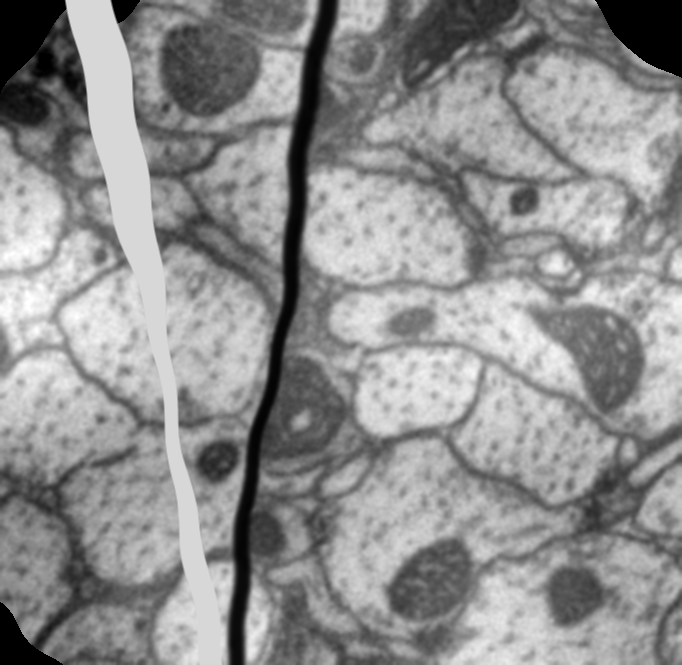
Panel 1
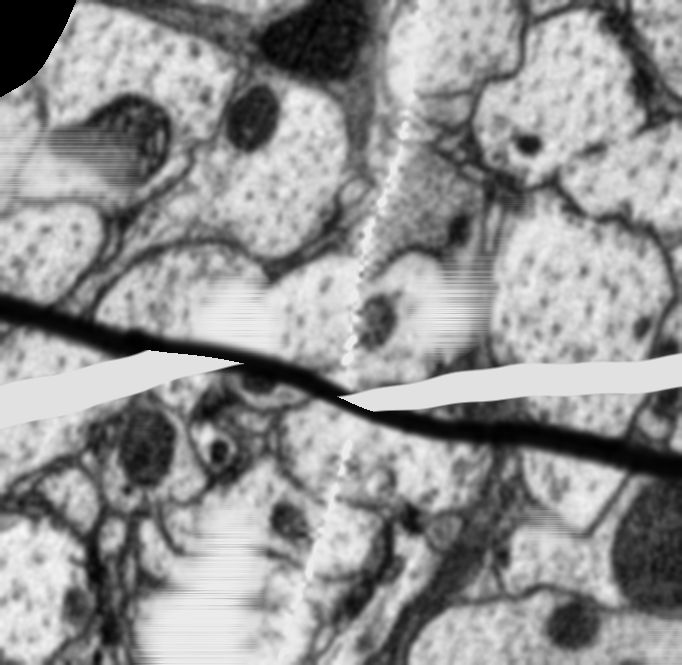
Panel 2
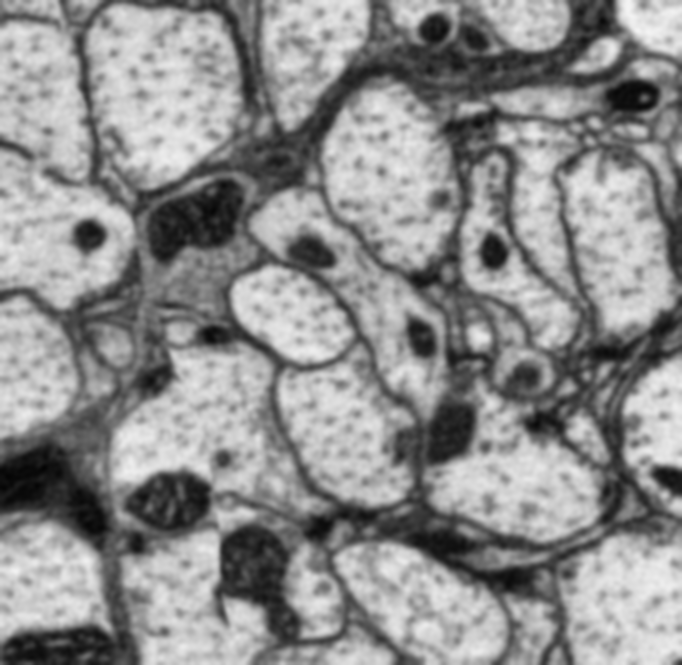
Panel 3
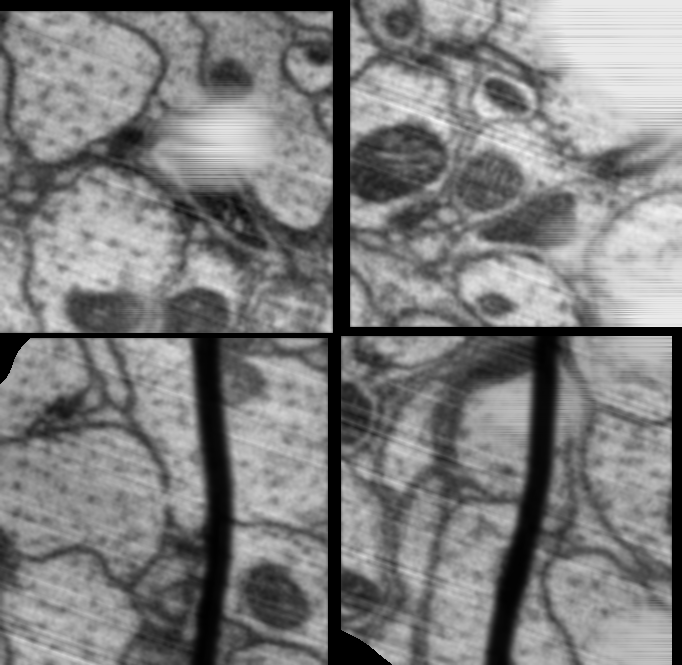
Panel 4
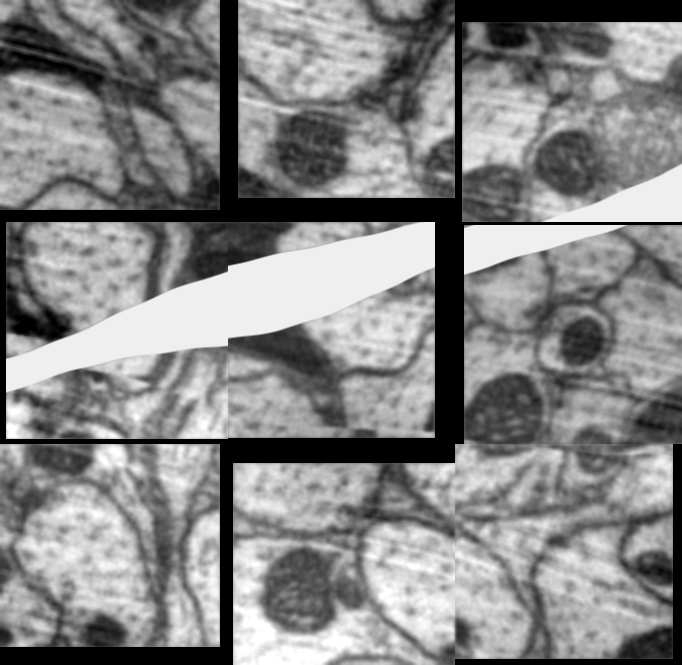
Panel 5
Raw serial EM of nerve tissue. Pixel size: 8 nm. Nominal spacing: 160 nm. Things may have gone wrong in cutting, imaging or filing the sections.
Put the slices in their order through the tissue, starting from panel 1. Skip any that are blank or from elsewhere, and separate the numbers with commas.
1, 3, 2, 4, 5

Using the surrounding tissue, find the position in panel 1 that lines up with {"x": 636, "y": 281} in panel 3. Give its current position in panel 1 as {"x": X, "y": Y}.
{"x": 631, "y": 115}

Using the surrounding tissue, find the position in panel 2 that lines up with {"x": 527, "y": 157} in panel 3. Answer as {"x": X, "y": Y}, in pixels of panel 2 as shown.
{"x": 337, "y": 570}

